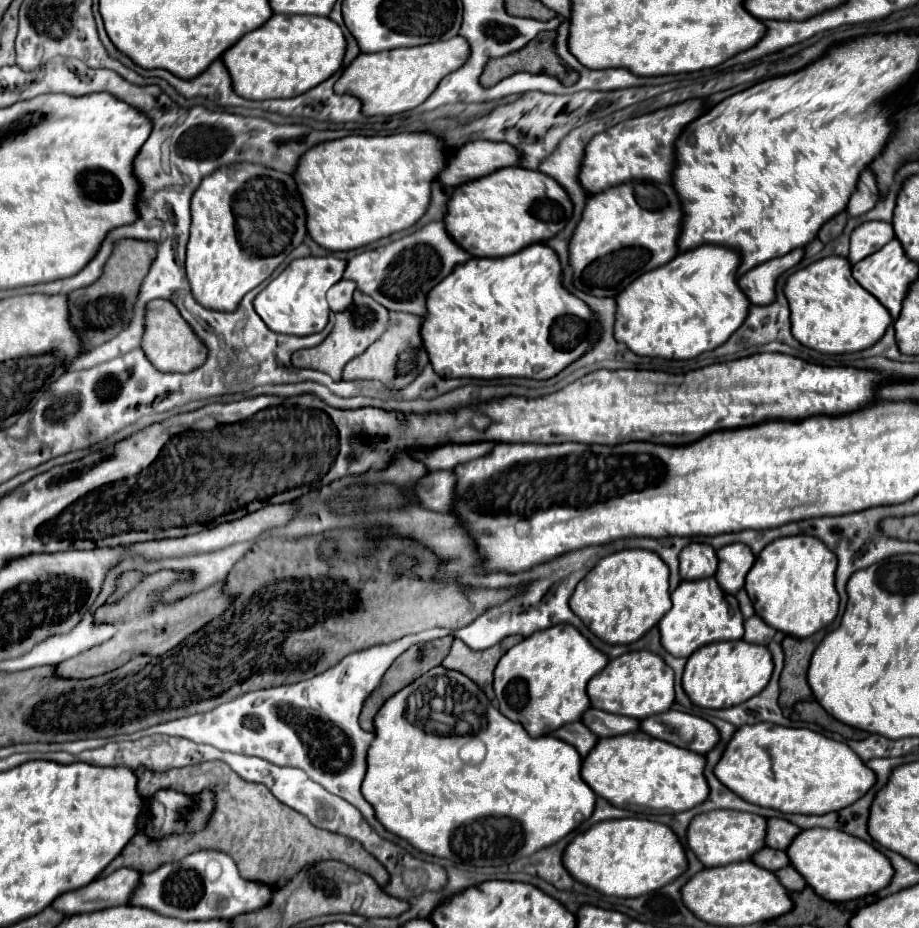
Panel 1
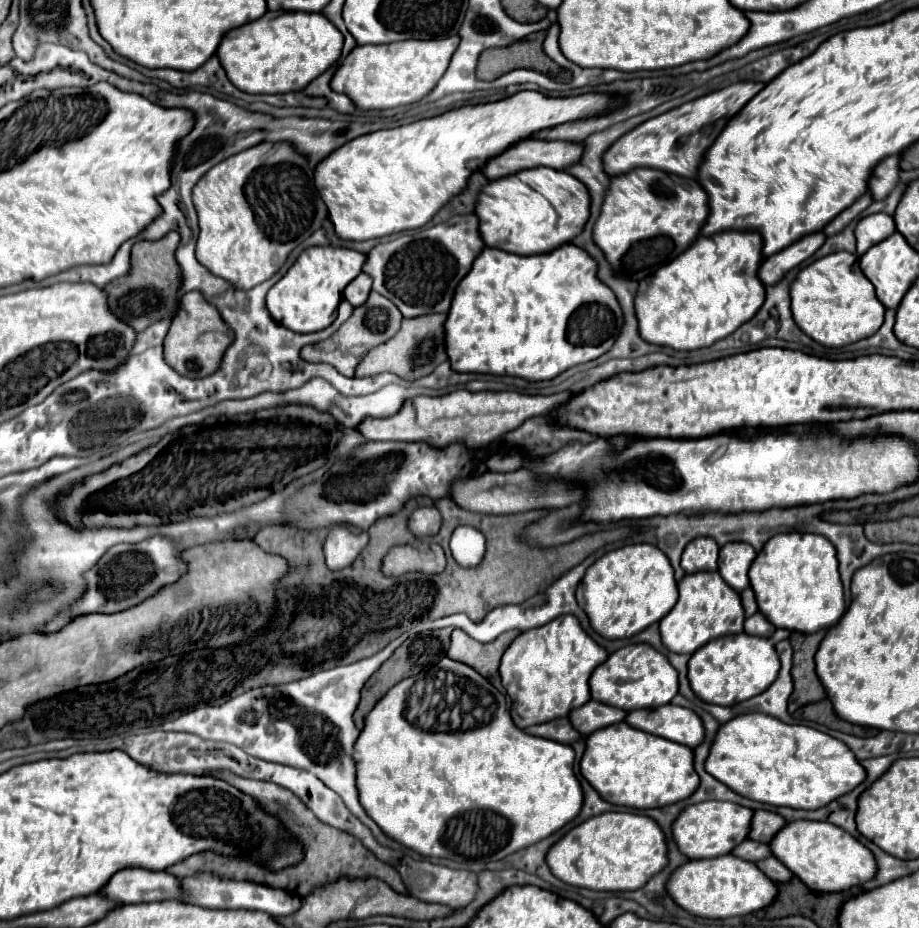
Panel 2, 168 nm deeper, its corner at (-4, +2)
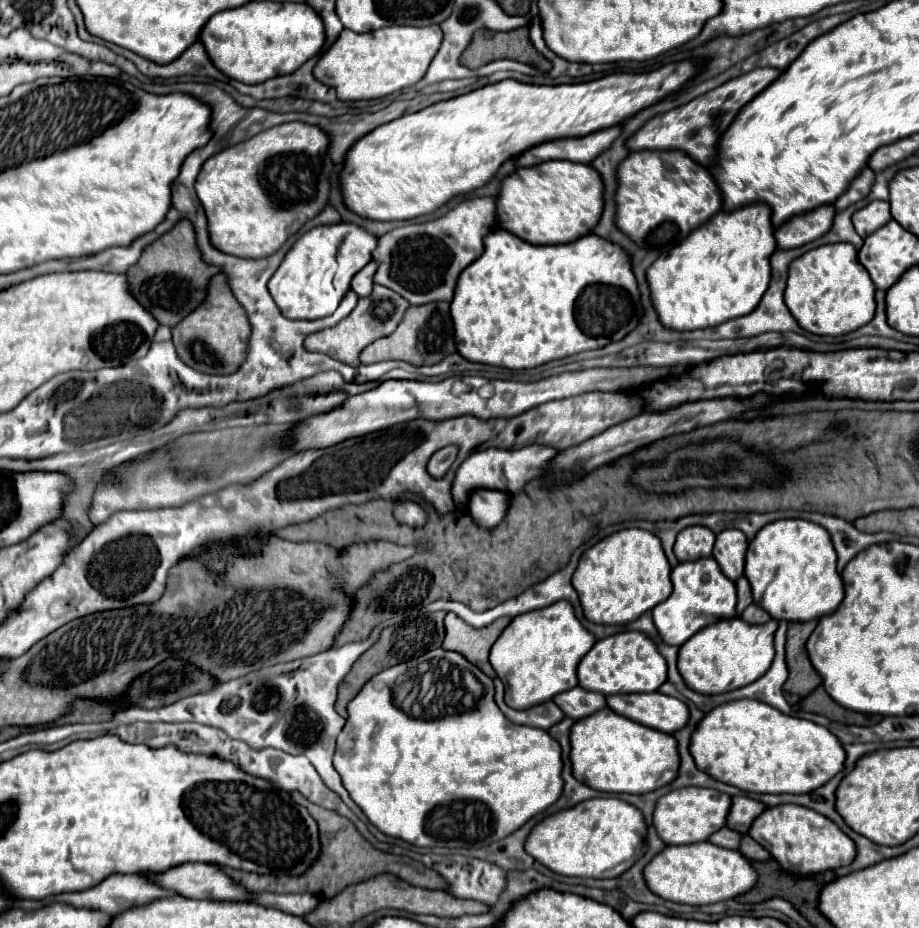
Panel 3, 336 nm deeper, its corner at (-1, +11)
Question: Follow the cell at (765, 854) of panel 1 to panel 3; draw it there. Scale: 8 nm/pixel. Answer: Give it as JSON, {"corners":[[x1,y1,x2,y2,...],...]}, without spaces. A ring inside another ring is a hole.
{"corners":[[723,827,719,829,719,833,713,833,709,837,711,843,719,845,719,847,727,847,727,849,737,849,739,847,739,839,741,839,741,833,729,829,729,827]]}

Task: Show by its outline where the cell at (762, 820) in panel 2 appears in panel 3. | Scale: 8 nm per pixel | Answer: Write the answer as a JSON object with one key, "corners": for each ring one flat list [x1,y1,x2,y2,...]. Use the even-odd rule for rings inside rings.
{"corners":[[745,795,731,797,731,809,727,813,727,827,739,833,747,833,751,823,755,821,755,817,763,813,763,809,765,809,763,803,753,801]]}

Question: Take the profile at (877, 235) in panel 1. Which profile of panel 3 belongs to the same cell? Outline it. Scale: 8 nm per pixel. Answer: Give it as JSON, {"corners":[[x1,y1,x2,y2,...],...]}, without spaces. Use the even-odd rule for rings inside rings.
{"corners":[[871,201,867,207,859,209,853,213,853,225,855,231,861,237,867,237,869,233,873,233,875,229,883,227,887,221,891,219,891,211,889,211,889,203,887,201]]}

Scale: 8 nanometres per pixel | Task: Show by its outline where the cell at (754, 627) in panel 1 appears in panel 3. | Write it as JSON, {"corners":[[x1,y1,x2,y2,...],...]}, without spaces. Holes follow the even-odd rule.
{"corners":[[751,605,751,607,747,607,747,611,743,611,741,619,747,623,767,623,771,619,771,615,767,615,767,611,763,611,759,605]]}

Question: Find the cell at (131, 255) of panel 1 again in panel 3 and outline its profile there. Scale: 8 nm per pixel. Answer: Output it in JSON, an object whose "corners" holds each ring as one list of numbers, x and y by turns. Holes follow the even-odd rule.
{"corners":[[181,219,169,233,159,237,141,253,141,259,127,271,127,277,135,299,139,299,139,303,147,307,161,325,175,327,179,319,185,319,199,307,199,303,203,303,207,297,207,283,219,271,219,267,203,263,195,239,195,227,189,219]]}

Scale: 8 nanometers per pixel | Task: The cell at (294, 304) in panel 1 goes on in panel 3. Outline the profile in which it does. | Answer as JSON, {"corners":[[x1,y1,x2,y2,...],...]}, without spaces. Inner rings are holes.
{"corners":[[355,223,319,225,303,233,285,255,281,267,269,281,269,293,285,317,321,319,329,317,349,291,349,283,361,271,377,247,377,237]]}

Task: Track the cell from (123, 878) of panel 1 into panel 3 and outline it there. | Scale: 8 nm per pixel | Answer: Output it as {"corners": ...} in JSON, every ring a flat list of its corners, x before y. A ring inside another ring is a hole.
{"corners":[[183,863,179,867,173,867,165,873,159,875,151,875,147,873,147,877,151,877,155,883,159,883,161,887,167,889,175,889,179,895,189,897,189,899,209,899,209,901,247,901,251,895,243,885,235,883,231,877,227,877,225,871,221,871,215,865,203,865,203,863]]}

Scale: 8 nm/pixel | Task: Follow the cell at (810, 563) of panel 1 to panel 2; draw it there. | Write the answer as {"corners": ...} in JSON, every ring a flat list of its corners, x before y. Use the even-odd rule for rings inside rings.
{"corners":[[790,532,772,536,750,566,750,588,756,594,758,610,776,628,802,634,812,634,838,624,846,610,836,550,818,534]]}

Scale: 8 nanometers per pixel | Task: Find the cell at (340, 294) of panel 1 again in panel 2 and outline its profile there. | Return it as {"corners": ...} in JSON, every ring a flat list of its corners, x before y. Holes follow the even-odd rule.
{"corners":[[358,274,358,276,344,288,344,300,350,302,352,306,360,306,360,304,366,302,370,288,372,288,370,276]]}

